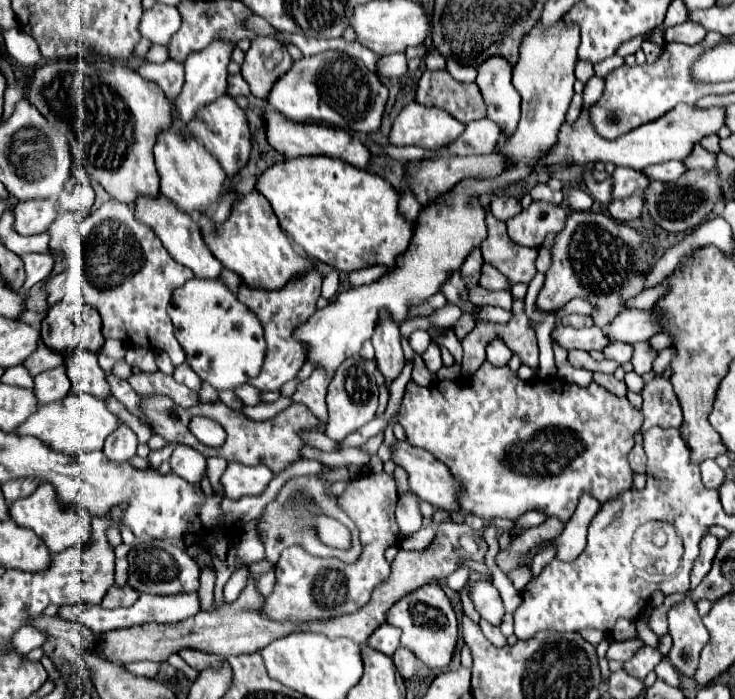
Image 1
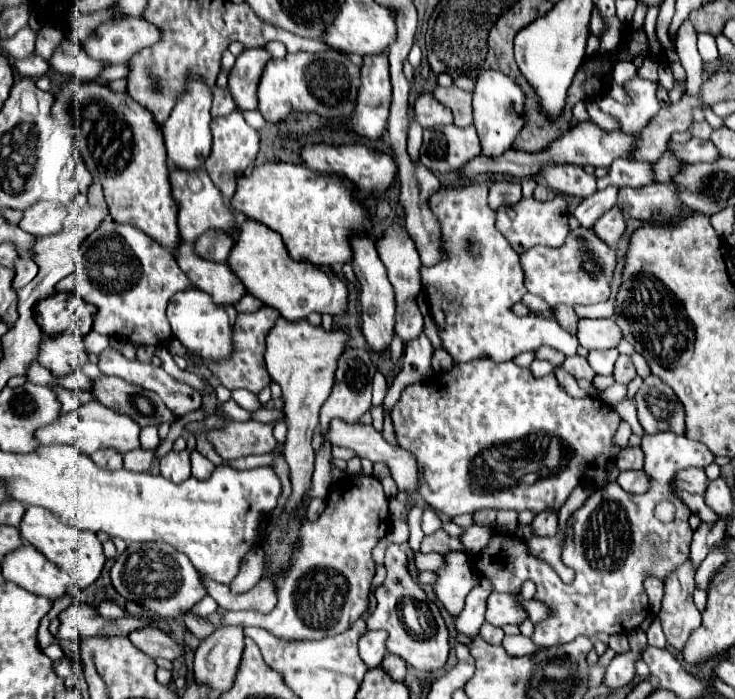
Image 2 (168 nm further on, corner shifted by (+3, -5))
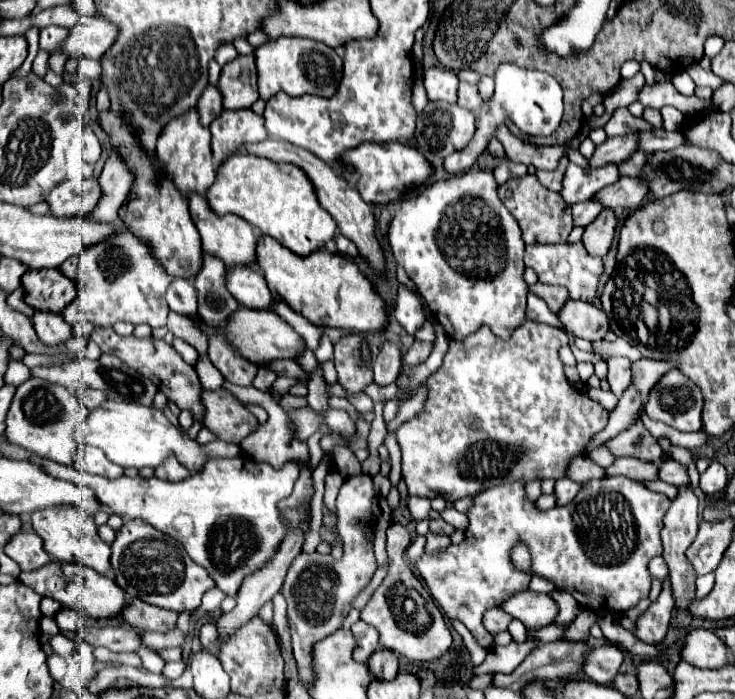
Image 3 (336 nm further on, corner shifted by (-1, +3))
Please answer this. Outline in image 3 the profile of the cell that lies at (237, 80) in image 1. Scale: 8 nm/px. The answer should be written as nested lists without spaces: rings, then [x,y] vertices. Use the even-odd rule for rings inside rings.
[[[208,85],[204,89],[204,95],[198,99],[196,103],[196,111],[200,115],[200,123],[204,127],[208,127],[220,113],[222,113],[222,99],[220,99],[220,91],[218,87]]]

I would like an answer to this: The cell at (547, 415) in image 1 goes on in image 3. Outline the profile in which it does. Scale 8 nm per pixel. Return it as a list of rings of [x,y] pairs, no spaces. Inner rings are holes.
[[[524,321],[508,341],[494,335],[490,327],[480,327],[464,341],[450,341],[442,367],[428,377],[430,391],[424,411],[396,431],[402,449],[402,481],[408,493],[428,499],[442,495],[454,503],[464,495],[494,487],[494,483],[564,477],[568,461],[584,454],[590,437],[602,431],[610,417],[610,411],[590,401],[566,379],[558,357],[558,349],[566,343],[564,331],[536,321]]]

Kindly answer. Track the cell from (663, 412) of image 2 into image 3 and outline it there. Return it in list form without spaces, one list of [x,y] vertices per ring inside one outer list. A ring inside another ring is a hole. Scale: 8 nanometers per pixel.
[[[670,371],[650,391],[646,415],[678,431],[702,429],[702,391],[680,371]]]

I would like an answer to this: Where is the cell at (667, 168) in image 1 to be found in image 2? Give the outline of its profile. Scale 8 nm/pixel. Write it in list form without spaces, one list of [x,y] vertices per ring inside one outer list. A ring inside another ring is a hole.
[[[618,159],[610,167],[610,175],[600,179],[598,189],[604,189],[608,183],[616,183],[616,187],[644,187],[656,183],[654,165],[648,161],[626,161]]]

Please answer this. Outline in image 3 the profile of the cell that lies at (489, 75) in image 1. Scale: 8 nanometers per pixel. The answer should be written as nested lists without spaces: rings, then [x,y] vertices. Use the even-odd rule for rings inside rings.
[[[500,65],[496,71],[496,91],[494,97],[480,107],[476,113],[476,135],[464,147],[462,151],[452,153],[444,159],[444,169],[448,175],[458,175],[474,165],[474,161],[482,155],[482,151],[488,147],[488,141],[494,137],[494,131],[498,125],[502,125],[506,119],[514,121],[514,125],[528,133],[528,135],[552,135],[554,129],[562,121],[562,87],[558,81],[544,73],[544,71],[532,71],[522,69],[516,65]]]

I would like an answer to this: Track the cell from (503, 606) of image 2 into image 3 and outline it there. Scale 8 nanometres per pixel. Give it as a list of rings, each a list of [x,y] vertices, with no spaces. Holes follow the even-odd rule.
[[[522,591],[500,605],[508,615],[520,619],[528,629],[540,629],[552,625],[558,615],[558,605],[550,595]]]

